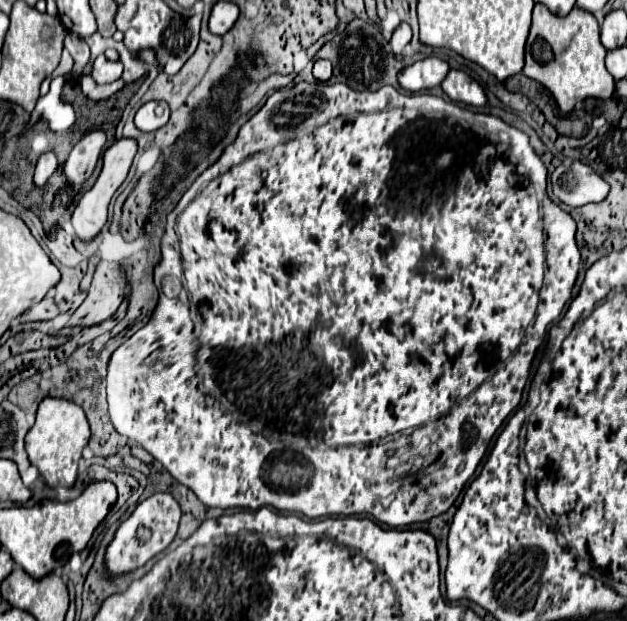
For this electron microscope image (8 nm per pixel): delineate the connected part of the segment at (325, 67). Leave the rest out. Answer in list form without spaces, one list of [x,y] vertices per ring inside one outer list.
[[[317,59],[315,61],[315,65],[313,65],[313,75],[315,75],[315,79],[317,81],[329,81],[329,77],[331,77],[331,63],[329,61],[325,61],[325,59]]]

